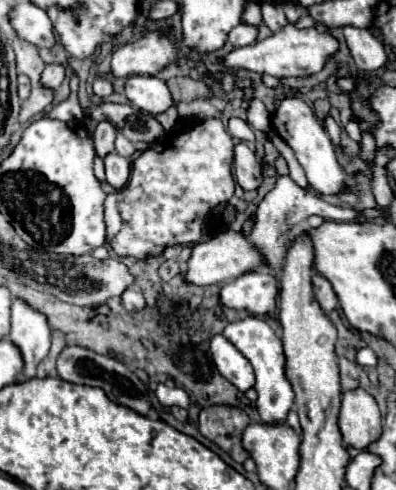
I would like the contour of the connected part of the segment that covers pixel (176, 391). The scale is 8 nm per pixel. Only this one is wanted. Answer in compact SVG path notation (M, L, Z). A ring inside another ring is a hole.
M158 384L158 388L156 388L156 398L158 398L158 402L162 404L162 406L180 406L180 408L190 408L190 396L186 394L186 390L182 390L182 388L168 388L168 386L164 386L164 384Z

